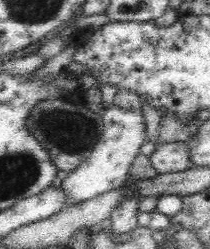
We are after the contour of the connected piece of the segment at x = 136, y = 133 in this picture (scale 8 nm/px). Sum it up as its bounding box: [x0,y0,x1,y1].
[61,104,147,207]

